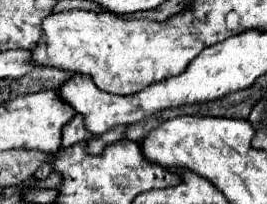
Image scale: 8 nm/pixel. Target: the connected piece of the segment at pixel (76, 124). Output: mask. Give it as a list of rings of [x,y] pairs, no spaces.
[[[75,115],[65,127],[63,127],[63,147],[71,147],[75,143],[81,143],[81,141],[89,141],[89,139],[95,139],[97,135],[93,133],[87,133],[85,125],[83,125],[83,117]]]

